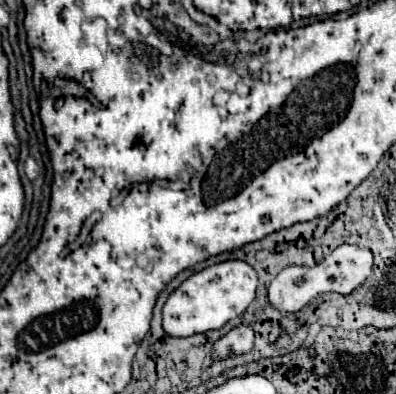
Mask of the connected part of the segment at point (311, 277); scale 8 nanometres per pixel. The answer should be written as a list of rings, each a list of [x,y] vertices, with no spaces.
[[[340,245],[336,247],[320,265],[314,269],[306,267],[284,267],[268,287],[268,301],[278,311],[294,313],[300,311],[308,301],[312,301],[320,293],[342,293],[348,295],[356,287],[360,287],[372,271],[372,253],[368,249],[360,249],[356,245]]]

